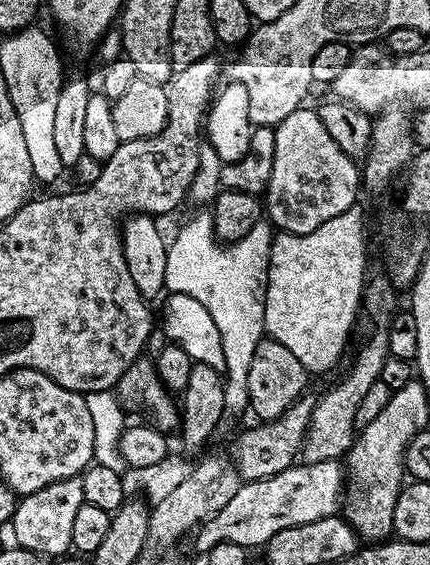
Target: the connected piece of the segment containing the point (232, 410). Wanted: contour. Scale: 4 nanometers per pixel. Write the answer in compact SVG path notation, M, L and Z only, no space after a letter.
M205 213L191 216L168 244L165 291L187 294L199 301L211 313L222 338L226 357L224 407L213 430L217 439L232 436L238 430L241 415L247 415L250 408L245 378L251 370L251 357L255 357L255 345L265 335L265 290L269 284L269 254L274 238L273 224L262 221L247 237L224 244L213 231L212 214Z

